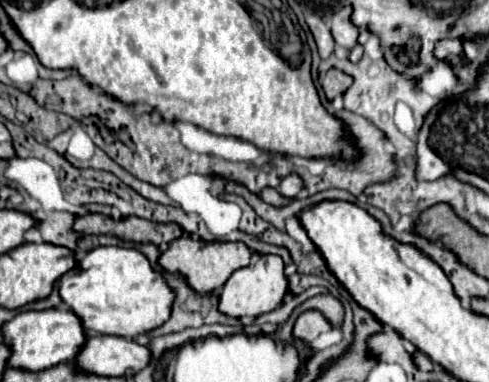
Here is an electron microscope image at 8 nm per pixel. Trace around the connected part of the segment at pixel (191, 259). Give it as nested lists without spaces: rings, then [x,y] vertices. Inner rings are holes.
[[[183,235],[169,243],[169,249],[159,257],[159,263],[163,269],[181,273],[187,277],[189,285],[199,291],[199,293],[219,293],[221,287],[225,285],[225,279],[237,269],[243,269],[249,265],[253,251],[245,247],[241,241],[209,241],[205,243],[203,239],[193,239],[191,235]]]

